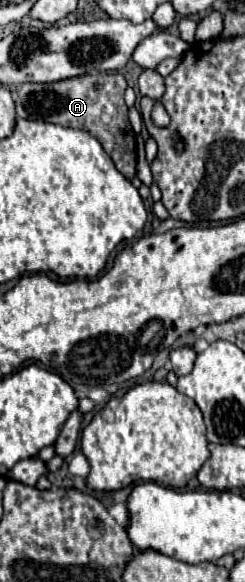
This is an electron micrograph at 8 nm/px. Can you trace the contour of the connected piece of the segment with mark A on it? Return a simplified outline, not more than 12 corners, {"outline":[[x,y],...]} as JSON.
{"outline":[[95,72],[17,90],[17,116],[99,138],[135,176],[121,74]]}

